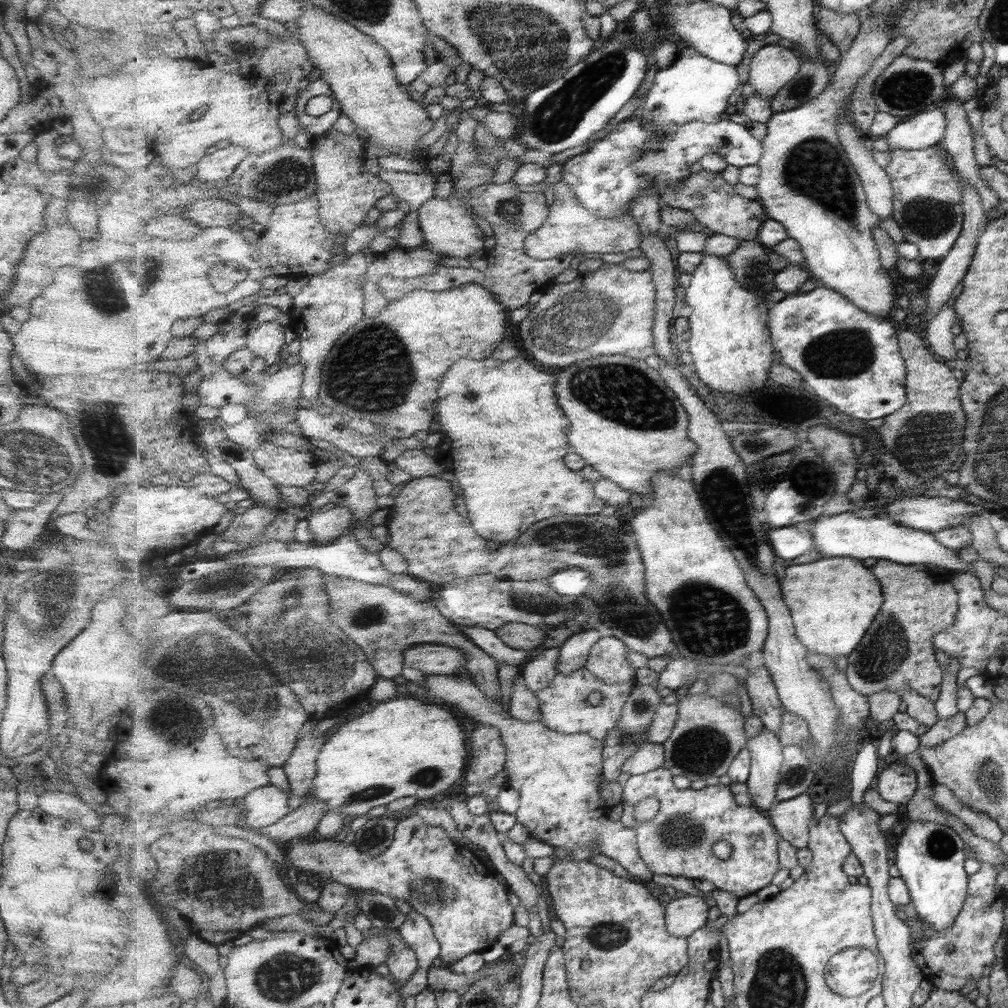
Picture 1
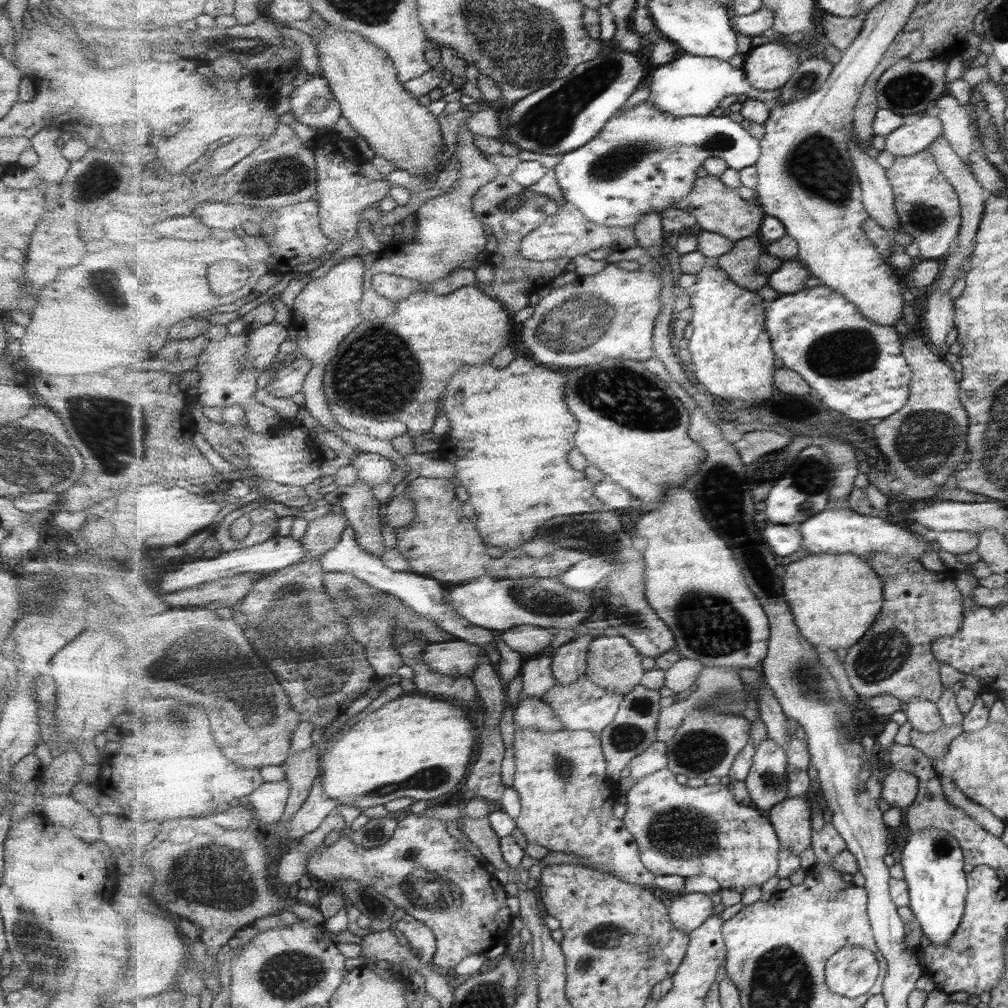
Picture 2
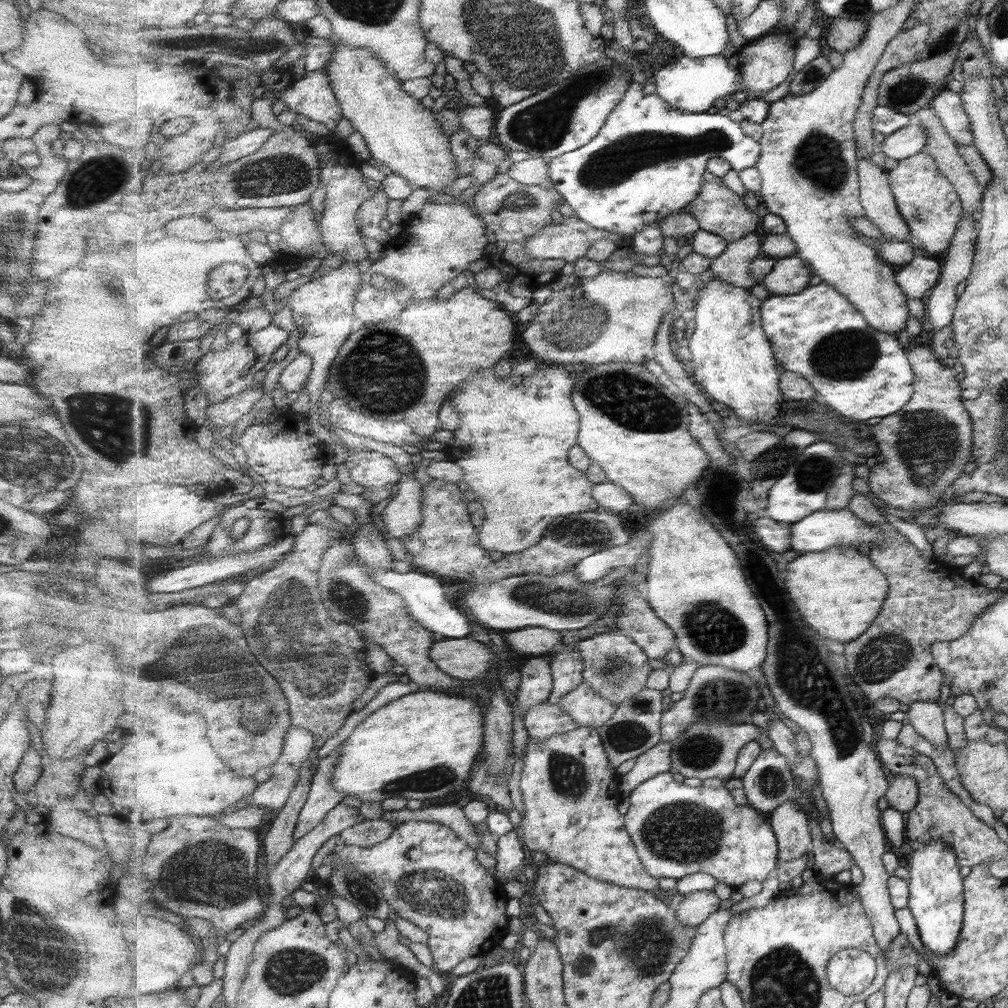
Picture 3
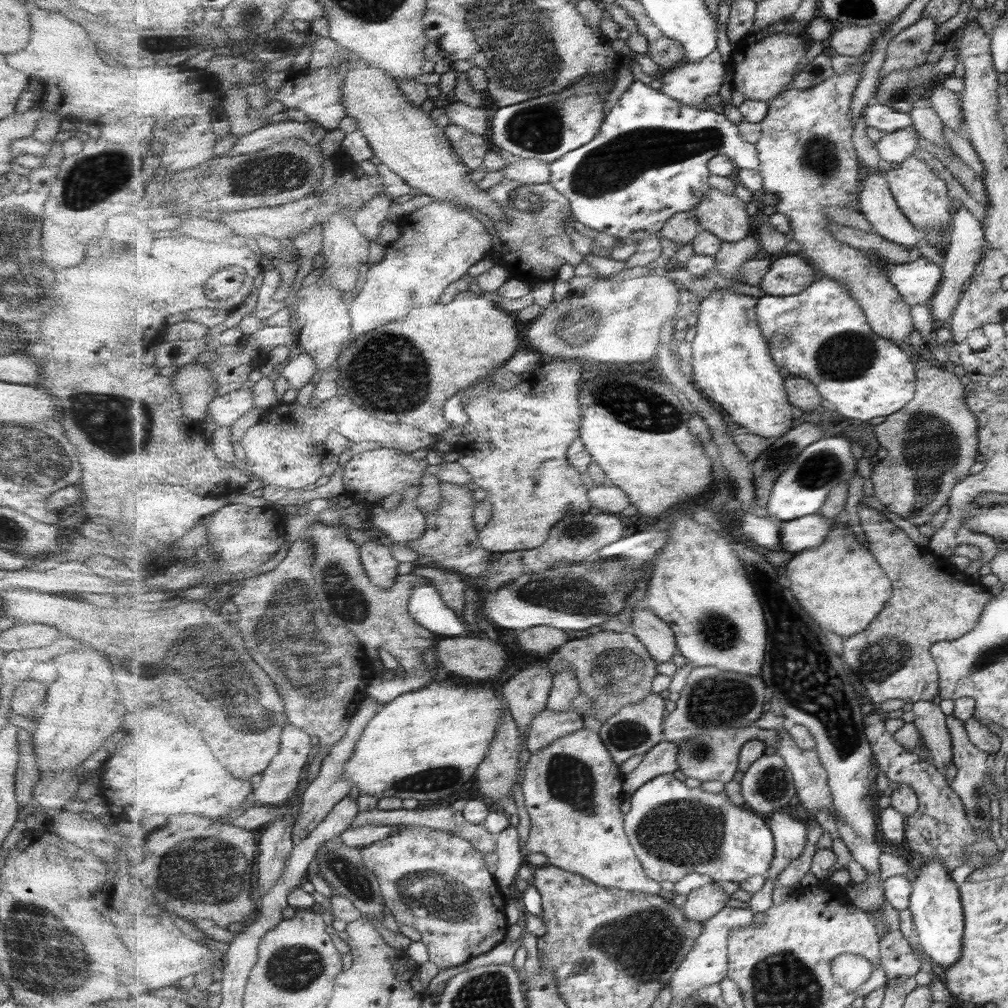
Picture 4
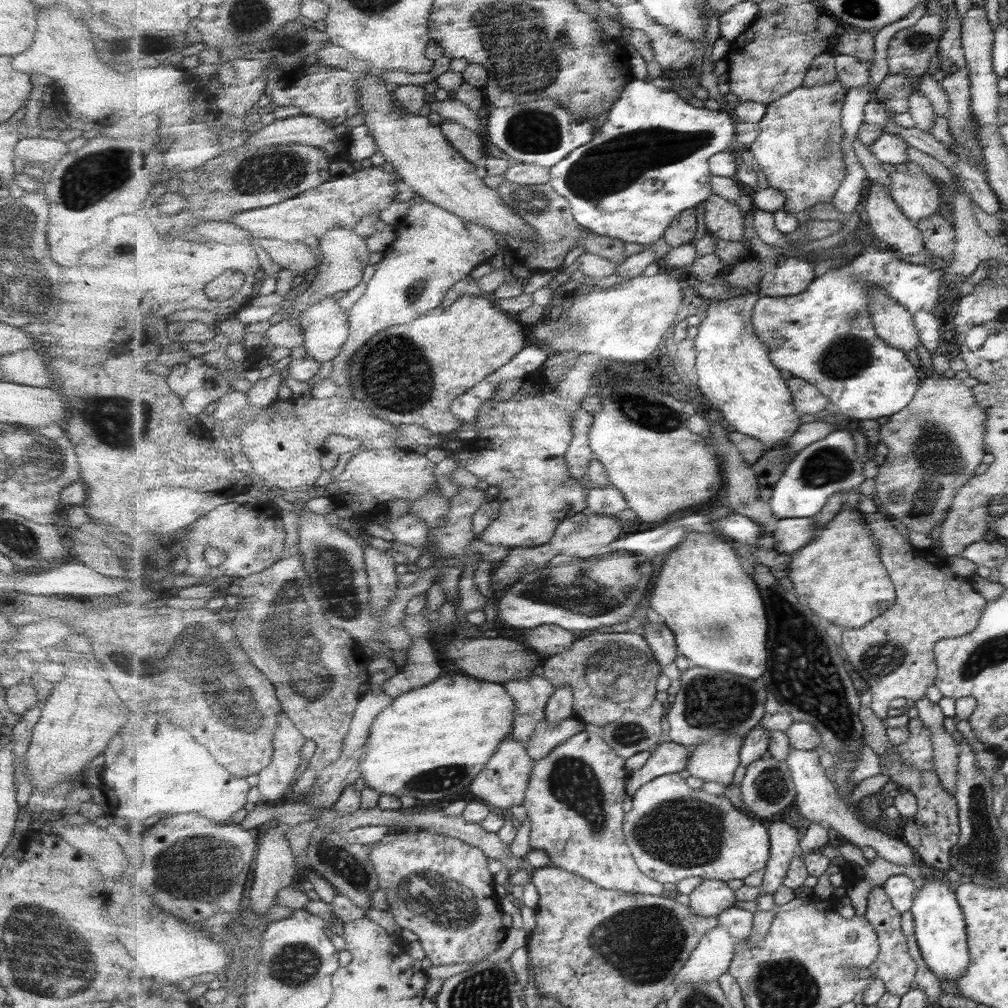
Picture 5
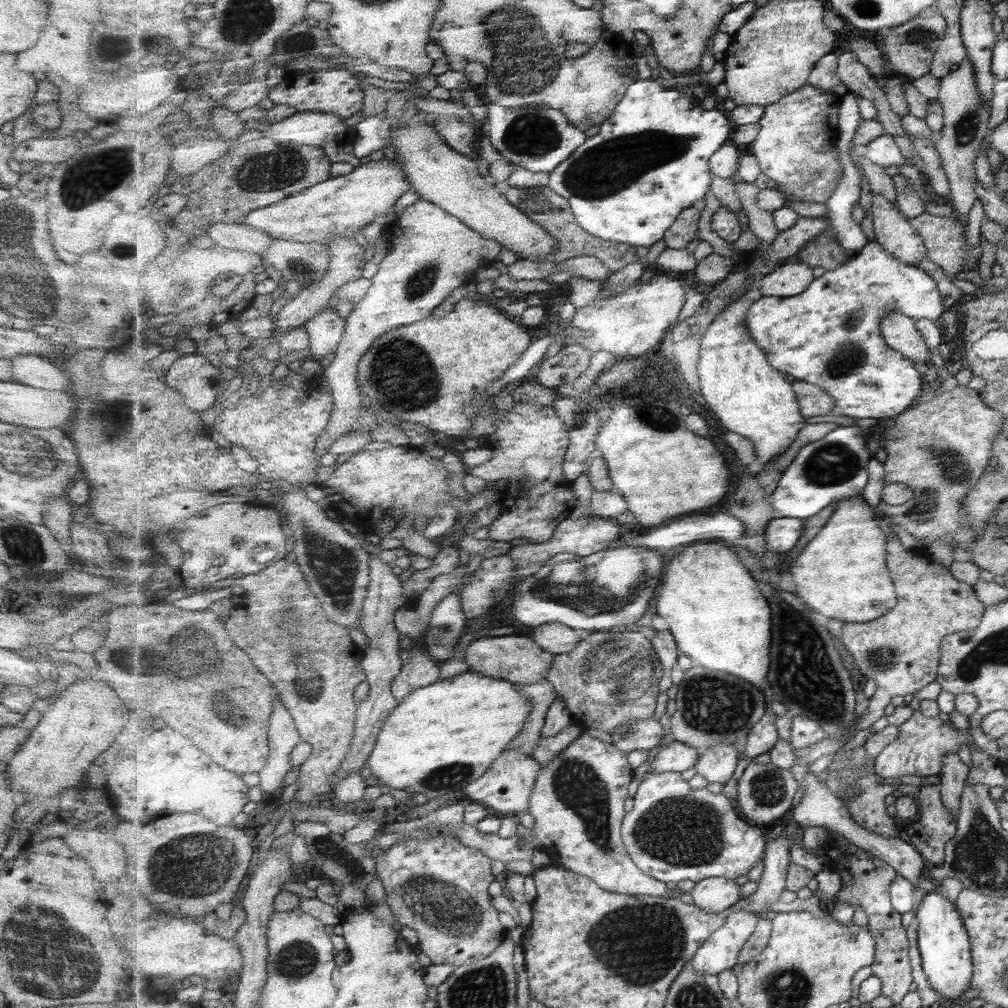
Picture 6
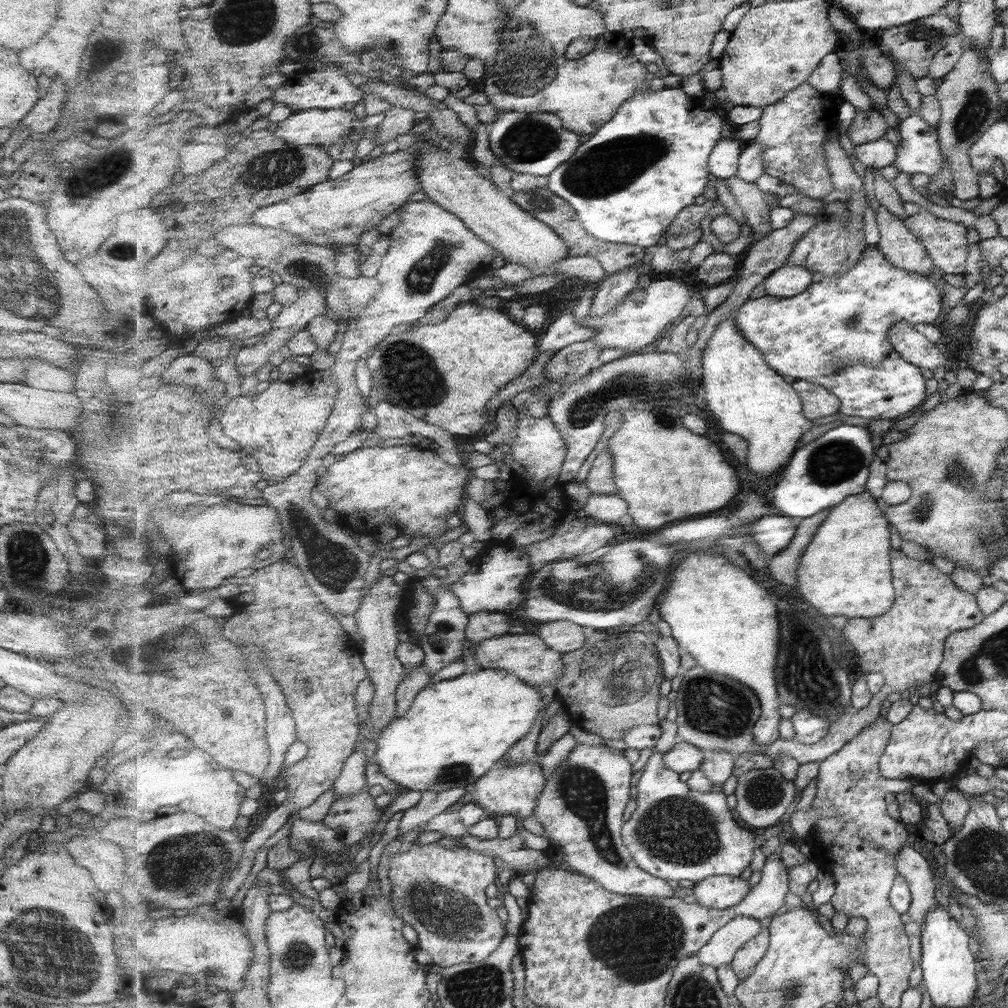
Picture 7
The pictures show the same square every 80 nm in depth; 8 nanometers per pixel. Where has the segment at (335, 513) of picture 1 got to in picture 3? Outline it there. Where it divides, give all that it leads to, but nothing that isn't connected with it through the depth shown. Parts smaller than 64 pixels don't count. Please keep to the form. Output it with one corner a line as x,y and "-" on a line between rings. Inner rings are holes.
309,523
294,537
294,549
275,568
265,571
258,577
245,579
246,589
235,604
242,612
241,628
249,638
249,646
257,660
275,675
286,692
290,703
292,724
310,730
314,735
331,738
339,734
353,713
353,704
373,682
376,673
368,666
367,648
362,635
351,624
333,620
330,612
321,602
319,572
327,548
335,539
341,539
339,532
326,528
323,524
-
265,640
283,640
279,648
269,650

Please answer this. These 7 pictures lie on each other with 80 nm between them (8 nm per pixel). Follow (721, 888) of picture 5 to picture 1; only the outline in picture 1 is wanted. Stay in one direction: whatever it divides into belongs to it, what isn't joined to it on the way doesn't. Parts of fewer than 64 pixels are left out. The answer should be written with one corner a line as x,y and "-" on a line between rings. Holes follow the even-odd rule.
686,895
665,906
668,929
678,937
689,938
708,924
710,904
699,895

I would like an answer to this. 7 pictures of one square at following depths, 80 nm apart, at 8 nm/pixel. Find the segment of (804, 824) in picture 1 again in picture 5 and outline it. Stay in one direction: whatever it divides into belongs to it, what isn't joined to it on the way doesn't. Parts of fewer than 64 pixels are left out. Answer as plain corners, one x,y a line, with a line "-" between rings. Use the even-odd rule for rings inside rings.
772,820
768,829
771,854
764,870
762,887
763,892
772,895
784,885
790,864
799,852
802,837
797,828
780,820

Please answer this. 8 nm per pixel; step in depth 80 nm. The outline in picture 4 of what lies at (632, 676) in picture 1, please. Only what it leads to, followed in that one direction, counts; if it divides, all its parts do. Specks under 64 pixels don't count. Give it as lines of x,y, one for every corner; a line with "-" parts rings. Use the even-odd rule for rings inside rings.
601,631
584,639
570,640
552,656
548,668
554,678
557,671
573,665
581,691
589,695
589,699
597,705
591,712
591,717
605,723
625,707
643,701
653,693
653,678
657,676
657,664
645,644
631,631

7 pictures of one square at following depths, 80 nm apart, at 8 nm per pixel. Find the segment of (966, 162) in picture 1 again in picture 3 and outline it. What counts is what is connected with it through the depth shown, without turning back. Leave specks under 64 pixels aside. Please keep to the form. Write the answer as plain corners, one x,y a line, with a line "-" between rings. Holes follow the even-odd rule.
946,88
930,104
937,116
942,118
947,132
956,140
957,146
973,146
974,134
969,115
958,92

